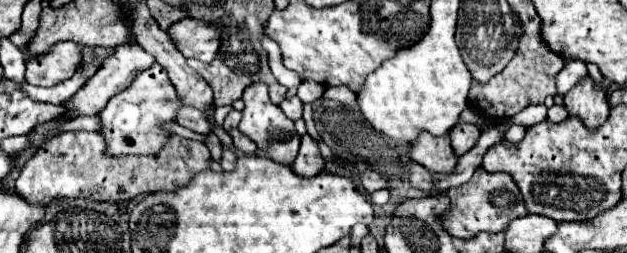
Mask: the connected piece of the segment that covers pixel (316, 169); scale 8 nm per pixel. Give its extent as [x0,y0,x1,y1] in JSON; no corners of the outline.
[291,134,325,176]

